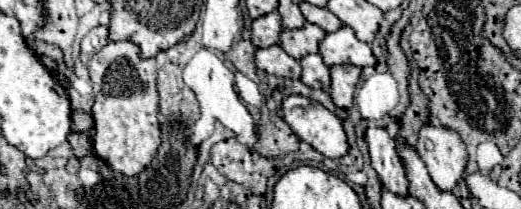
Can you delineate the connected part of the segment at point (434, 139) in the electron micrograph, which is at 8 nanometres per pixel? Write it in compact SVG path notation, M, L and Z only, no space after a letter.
M425 124L419 130L415 148L427 164L427 170L437 188L453 190L467 164L467 150L461 136L451 128Z

